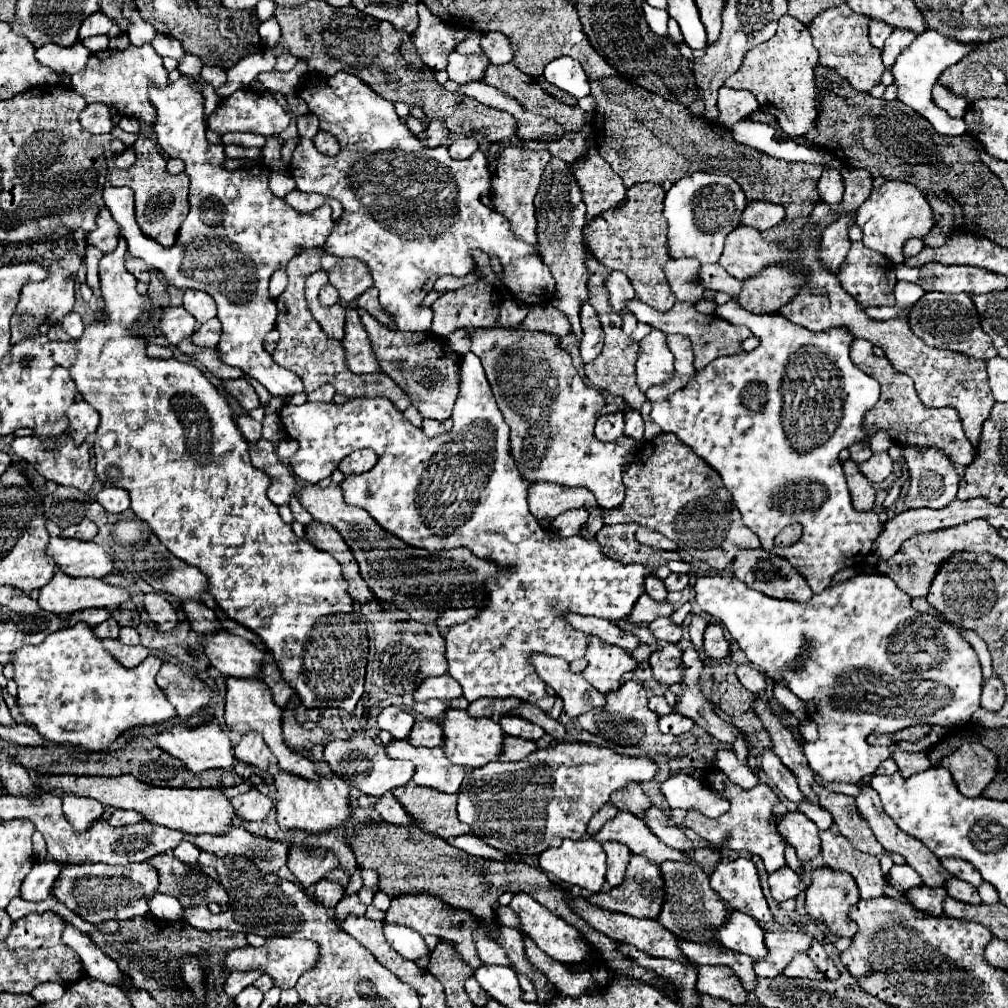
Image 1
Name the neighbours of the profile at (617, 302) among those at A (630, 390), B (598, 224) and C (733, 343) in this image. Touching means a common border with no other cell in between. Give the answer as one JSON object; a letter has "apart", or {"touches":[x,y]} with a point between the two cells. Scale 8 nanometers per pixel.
{"A":{"touches":[611,309]},"B":{"touches":[628,280]},"C":{"touches":[627,302]}}

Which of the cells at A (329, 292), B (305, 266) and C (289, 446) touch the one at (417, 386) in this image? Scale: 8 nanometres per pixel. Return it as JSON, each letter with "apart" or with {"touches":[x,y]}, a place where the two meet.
{"A":"apart","B":{"touches":[397,384]},"C":"apart"}

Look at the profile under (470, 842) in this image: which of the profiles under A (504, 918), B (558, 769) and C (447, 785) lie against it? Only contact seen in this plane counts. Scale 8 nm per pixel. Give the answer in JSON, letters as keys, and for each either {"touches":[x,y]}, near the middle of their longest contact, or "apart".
{"A":"apart","B":{"touches":[490,845]},"C":"apart"}

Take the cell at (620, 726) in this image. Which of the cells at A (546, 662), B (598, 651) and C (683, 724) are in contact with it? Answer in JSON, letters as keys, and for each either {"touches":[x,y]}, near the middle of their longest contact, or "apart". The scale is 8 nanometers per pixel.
{"A":{"touches":[592,708]},"B":{"touches":[613,691]},"C":{"touches":[664,732]}}

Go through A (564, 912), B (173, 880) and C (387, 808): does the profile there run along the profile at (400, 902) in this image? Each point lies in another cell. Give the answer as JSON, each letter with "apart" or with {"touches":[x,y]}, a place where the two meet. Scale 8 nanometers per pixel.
{"A":{"touches":[447,904]},"B":"apart","C":"apart"}

